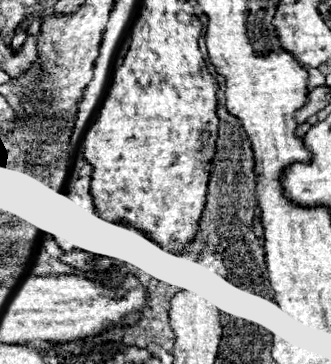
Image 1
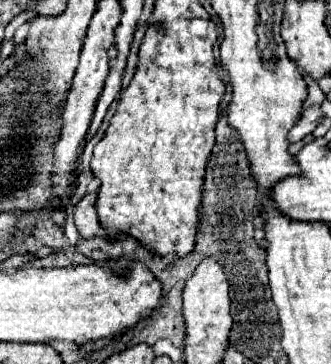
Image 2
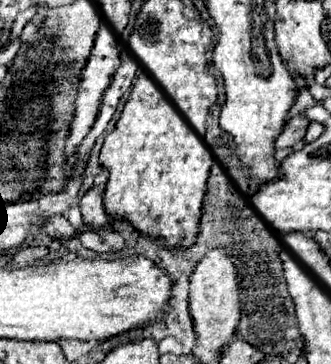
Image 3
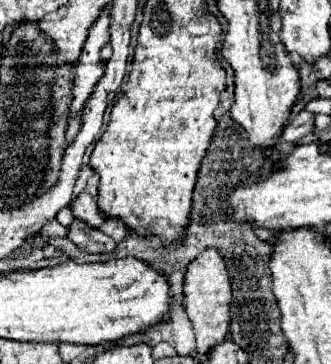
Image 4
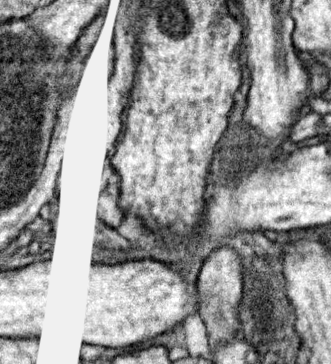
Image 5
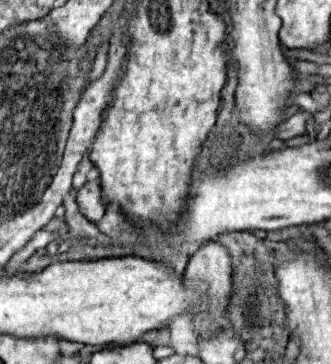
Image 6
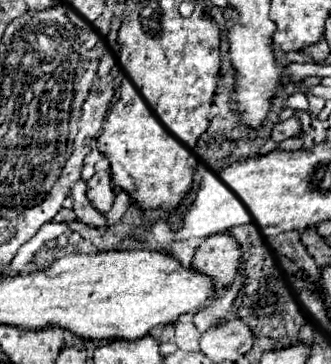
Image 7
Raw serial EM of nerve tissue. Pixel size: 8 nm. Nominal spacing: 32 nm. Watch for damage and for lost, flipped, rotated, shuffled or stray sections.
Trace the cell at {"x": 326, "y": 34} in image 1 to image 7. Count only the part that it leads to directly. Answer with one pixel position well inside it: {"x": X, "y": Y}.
{"x": 300, "y": 5}

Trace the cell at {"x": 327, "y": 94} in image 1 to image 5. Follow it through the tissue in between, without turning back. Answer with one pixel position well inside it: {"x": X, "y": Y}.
{"x": 307, "y": 128}

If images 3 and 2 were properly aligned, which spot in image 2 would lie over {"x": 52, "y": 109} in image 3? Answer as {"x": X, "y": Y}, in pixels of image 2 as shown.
{"x": 45, "y": 114}

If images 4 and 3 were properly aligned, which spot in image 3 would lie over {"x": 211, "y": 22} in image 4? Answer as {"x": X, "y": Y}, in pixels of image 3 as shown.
{"x": 204, "y": 27}

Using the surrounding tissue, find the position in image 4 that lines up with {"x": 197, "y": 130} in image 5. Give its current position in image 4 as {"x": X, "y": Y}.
{"x": 183, "y": 128}

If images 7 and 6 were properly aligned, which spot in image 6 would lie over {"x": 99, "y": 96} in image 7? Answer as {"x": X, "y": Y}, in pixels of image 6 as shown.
{"x": 91, "y": 103}

